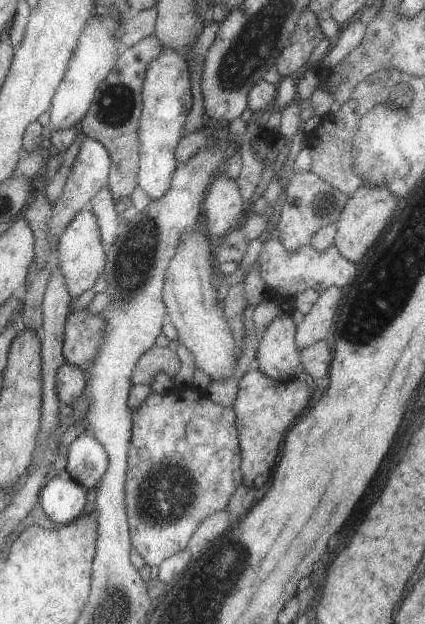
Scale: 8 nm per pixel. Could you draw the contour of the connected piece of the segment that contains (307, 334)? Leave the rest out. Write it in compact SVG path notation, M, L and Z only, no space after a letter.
M338 287L324 289L324 293L320 293L320 297L312 305L312 309L296 325L294 345L300 351L310 347L310 345L314 345L314 343L318 343L318 341L326 339L328 329L334 325L338 299L340 299L340 289Z

